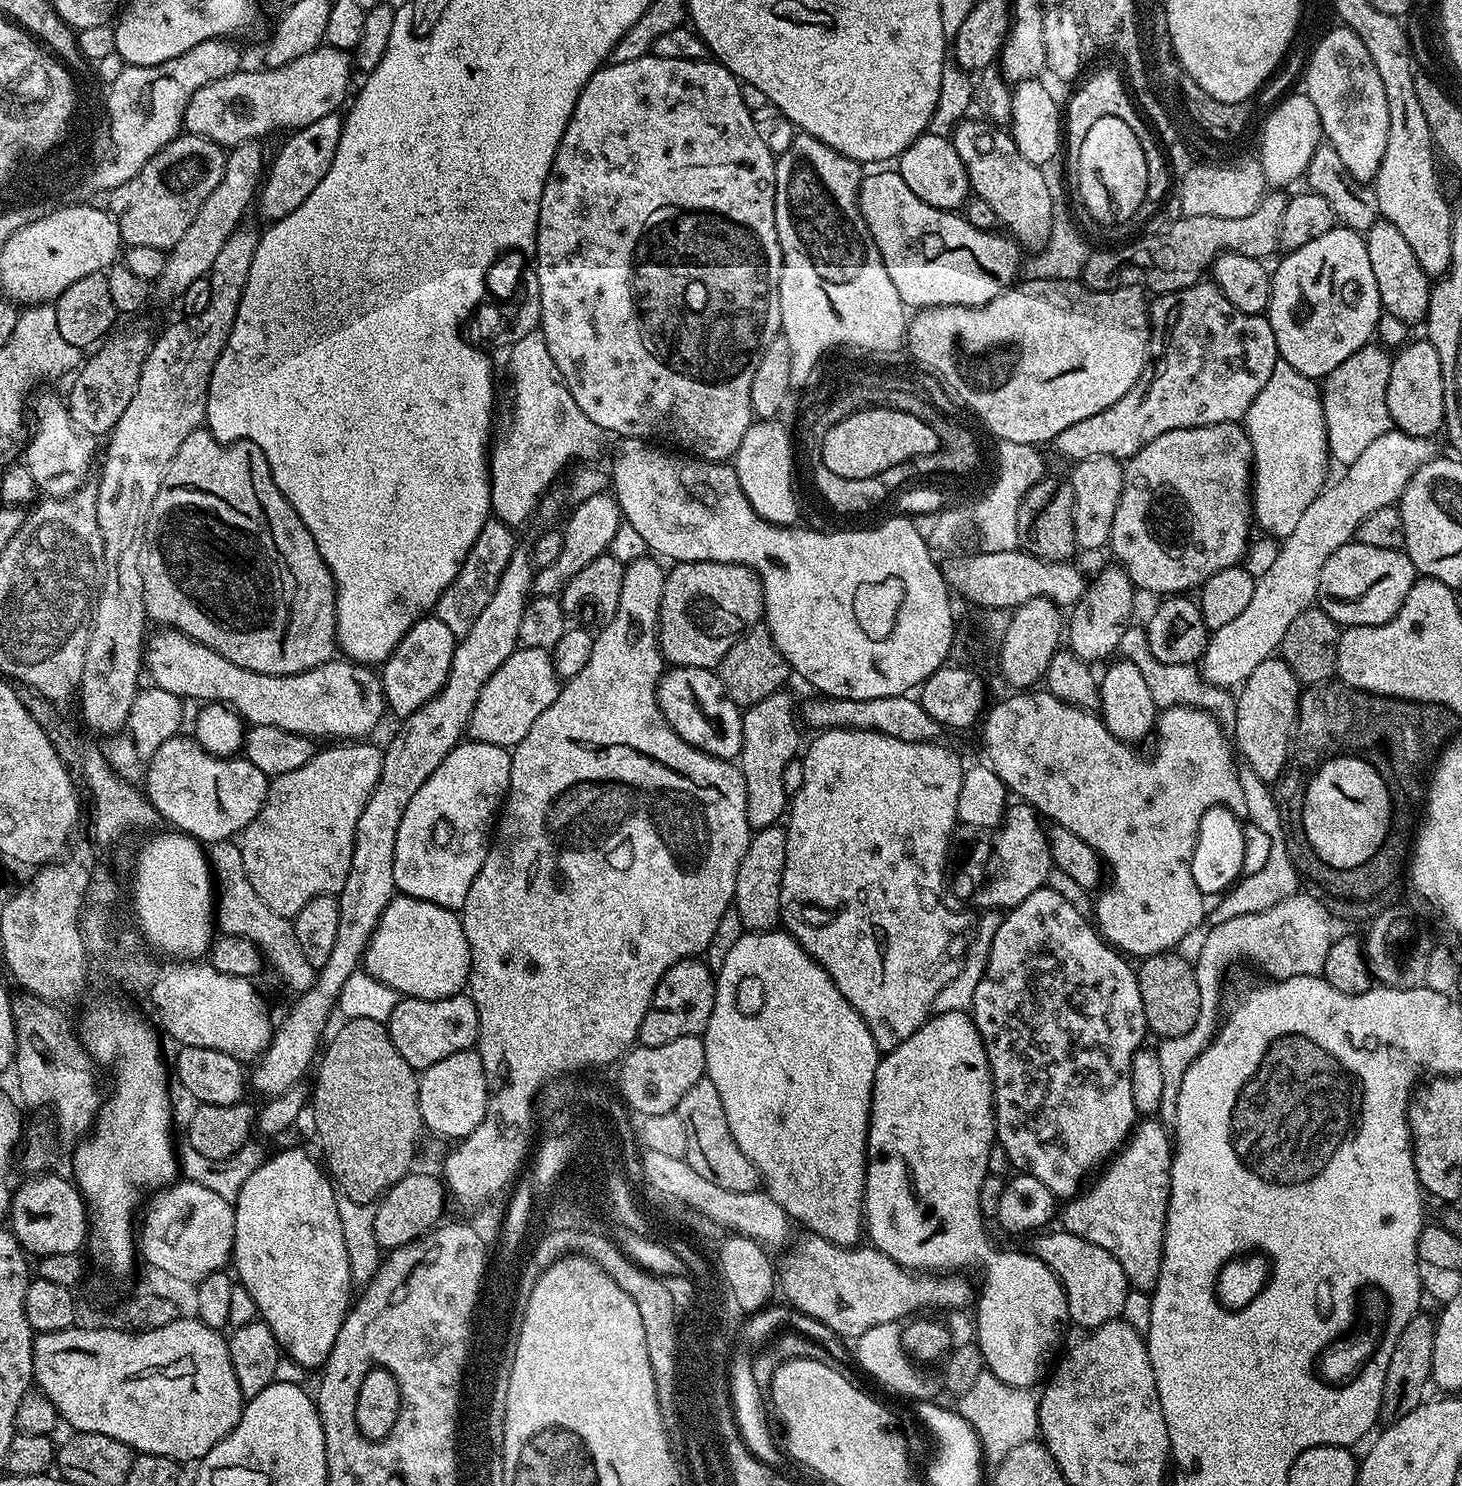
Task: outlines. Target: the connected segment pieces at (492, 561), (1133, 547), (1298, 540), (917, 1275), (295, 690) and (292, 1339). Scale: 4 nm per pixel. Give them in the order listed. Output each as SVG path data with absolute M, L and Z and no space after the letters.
M490 516L482 526L482 533L469 550L467 557L460 566L460 571L455 576L454 582L439 596L434 614L440 621L445 622L450 632L457 638L465 636L474 626L475 619L486 608L494 590L497 589L498 580L502 571L513 556L513 550L517 547L518 540L515 540L515 531L508 524L502 523L496 517Z
M1243 423L1207 424L1197 428L1179 428L1170 430L1154 442L1142 446L1138 454L1129 456L1124 464L1124 485L1118 498L1118 510L1114 510L1114 526L1110 526L1110 549L1117 556L1119 567L1132 580L1137 589L1145 588L1148 592L1164 592L1160 594L1188 594L1199 589L1218 570L1237 567L1248 548L1248 523L1253 523L1252 497L1250 495L1250 473L1253 471L1252 448L1250 438L1245 432Z
M1399 430L1382 434L1382 438L1374 438L1374 442L1366 446L1363 454L1343 469L1344 477L1337 484L1329 483L1317 494L1310 506L1303 511L1298 526L1282 540L1279 545L1281 548L1277 550L1276 557L1269 562L1264 576L1262 574L1256 576L1254 598L1250 598L1246 610L1242 610L1238 618L1234 618L1226 626L1215 629L1209 635L1208 645L1202 657L1202 675L1209 684L1215 684L1217 688L1235 689L1243 684L1246 678L1250 678L1250 674L1254 674L1254 669L1262 662L1273 659L1290 622L1294 622L1294 618L1298 618L1302 610L1311 608L1317 603L1318 578L1322 566L1326 566L1326 558L1330 558L1334 550L1338 550L1355 537L1358 526L1362 518L1366 518L1366 514L1374 514L1374 510L1382 510L1382 506L1393 506L1399 501L1406 490L1408 480L1420 467L1437 455L1432 443L1433 441L1427 436L1411 436Z
M810 1231L800 1235L804 1236L795 1237L783 1253L784 1261L779 1261L779 1291L784 1291L783 1299L793 1308L816 1318L843 1338L855 1338L874 1326L903 1321L919 1313L919 1308L964 1308L973 1303L974 1284L964 1277L967 1275L912 1271L871 1246L832 1244Z
M156 630L146 640L146 672L152 675L151 683L155 687L166 690L170 694L183 698L185 701L215 702L227 704L241 720L249 725L278 726L287 732L311 736L320 742L356 742L367 732L372 732L380 724L380 719L386 716L384 700L384 685L381 677L376 676L371 667L358 664L347 658L333 658L293 676L271 676L258 674L245 668L234 666L222 654L202 646L197 640L183 636L175 630Z
M288 1148L285 1152L278 1153L277 1156L269 1155L263 1166L254 1170L254 1174L250 1174L250 1178L246 1178L246 1186L242 1186L238 1198L234 1201L234 1207L236 1209L236 1237L232 1247L231 1263L236 1264L234 1276L239 1287L250 1290L250 1298L254 1298L259 1319L270 1326L274 1338L286 1353L287 1359L289 1356L294 1363L301 1364L304 1368L319 1369L326 1362L326 1358L334 1346L334 1338L338 1338L338 1330L346 1318L350 1301L354 1296L350 1261L346 1254L346 1238L342 1238L342 1222L338 1222L338 1192L333 1181L327 1171L318 1163L317 1157L315 1160L314 1157L307 1156L300 1148Z

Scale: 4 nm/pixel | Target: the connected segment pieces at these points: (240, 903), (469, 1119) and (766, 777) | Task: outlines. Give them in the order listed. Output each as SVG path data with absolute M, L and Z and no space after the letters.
M220 841L209 847L208 857L217 882L216 924L219 931L223 935L242 936L255 943L267 963L272 964L292 993L299 994L308 990L316 980L317 969L314 969L302 954L297 936L294 934L292 920L274 913L255 893L254 886L246 877L239 845L233 841Z
M479 1051L450 1054L450 1058L442 1058L442 1062L434 1062L434 1066L423 1069L418 1079L420 1118L427 1131L429 1128L438 1136L449 1136L452 1142L459 1142L482 1122L488 1109L488 1083Z
M781 690L770 694L770 698L742 712L742 750L738 757L738 767L746 782L746 818L753 830L769 828L771 824L777 823L790 804L789 793L782 786L782 770L786 770L788 763L797 759L801 751L801 725L798 723L798 708L792 705L786 693Z

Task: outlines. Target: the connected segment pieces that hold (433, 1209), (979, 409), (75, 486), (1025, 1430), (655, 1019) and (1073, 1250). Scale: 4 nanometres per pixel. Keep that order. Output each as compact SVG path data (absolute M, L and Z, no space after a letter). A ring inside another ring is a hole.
M409 1171L408 1175L403 1176L393 1188L389 1188L375 1205L374 1238L380 1243L381 1249L401 1248L403 1244L410 1244L413 1240L419 1240L425 1232L432 1231L433 1228L437 1227L445 1219L444 1196L446 1200L446 1189L443 1179L439 1175L431 1176L428 1172L416 1171Z
M1028 278L1028 281L1017 282L1007 288L998 298L986 302L982 306L934 306L922 308L916 316L906 324L906 348L912 351L912 356L924 368L929 368L940 380L996 435L997 441L1009 440L1022 442L1033 446L1044 446L1044 443L1055 441L1066 426L1074 426L1074 422L1082 422L1082 418L1090 418L1118 402L1131 388L1141 383L1148 363L1148 341L1152 339L1152 330L1148 322L1149 301L1146 299L1145 289L1140 286L1126 285L1124 288L1114 289L1112 292L1092 291L1077 280L1038 280Z
M44 392L34 400L30 404L32 437L28 440L22 462L34 477L37 493L48 498L69 496L89 483L88 471L92 468L97 441L77 428L68 413L67 403L61 397L59 400L54 393Z
M985 1371L978 1374L974 1386L966 1390L958 1398L958 1411L962 1418L970 1422L970 1426L977 1432L980 1444L983 1448L983 1463L995 1466L1014 1450L1014 1446L1022 1446L1022 1442L1030 1442L1037 1439L1040 1423L1038 1422L1038 1400L1027 1388L1015 1388L1006 1386L994 1373Z
M703 959L679 960L656 984L652 1004L646 1018L642 1018L639 1043L643 1046L662 1046L674 1042L674 1038L700 1036L712 1013L712 1003L716 993L716 978Z
M1071 1230L1050 1231L1031 1237L1033 1240L1030 1252L1044 1264L1049 1265L1060 1277L1064 1293L1068 1296L1068 1314L1071 1323L1081 1324L1084 1330L1091 1330L1100 1324L1117 1319L1124 1311L1126 1294L1130 1291L1126 1274L1122 1266L1118 1266L1118 1258L1102 1250L1102 1246L1086 1242L1086 1238L1076 1235ZM1044 1234L1045 1236L1042 1236Z

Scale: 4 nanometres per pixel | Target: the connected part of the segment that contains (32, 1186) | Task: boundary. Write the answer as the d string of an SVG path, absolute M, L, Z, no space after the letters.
M33 1175L20 1189L12 1192L10 1231L16 1236L25 1253L36 1258L79 1253L83 1244L85 1247L86 1237L90 1232L86 1201L71 1179L63 1180L60 1176L48 1175Z

